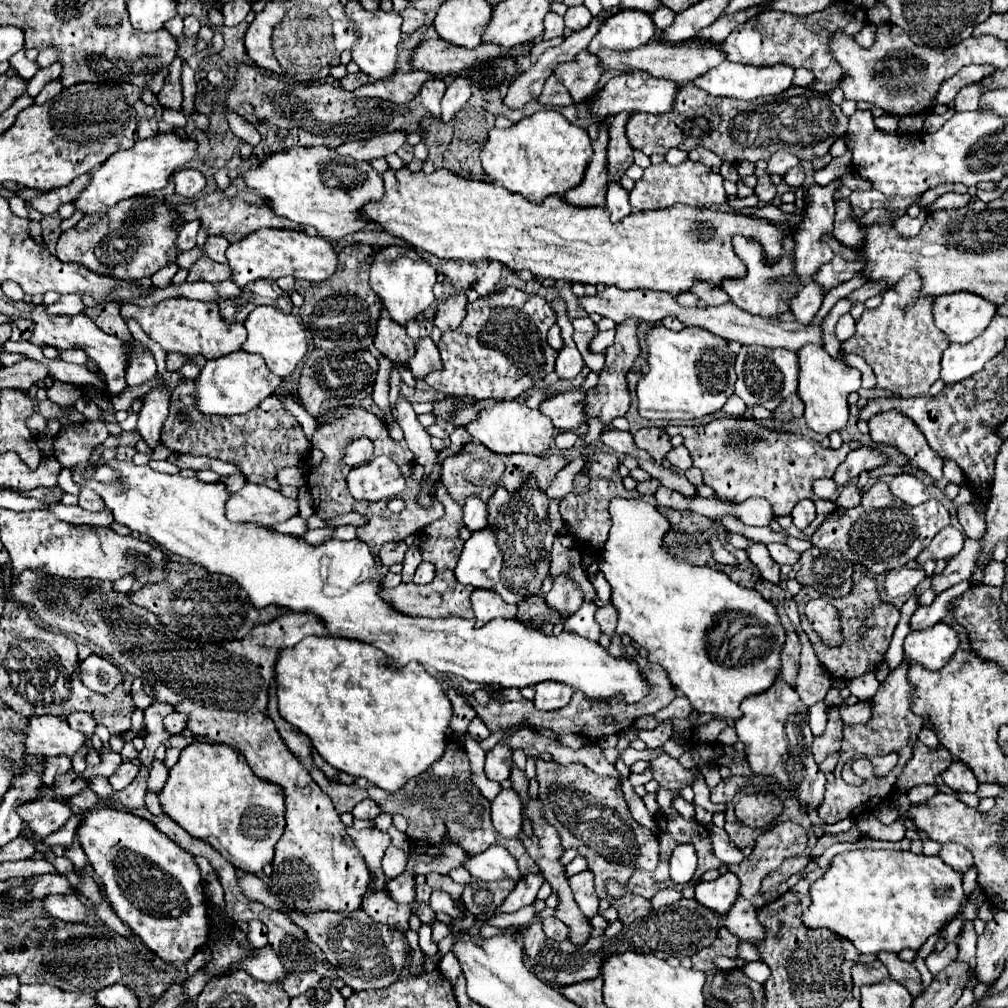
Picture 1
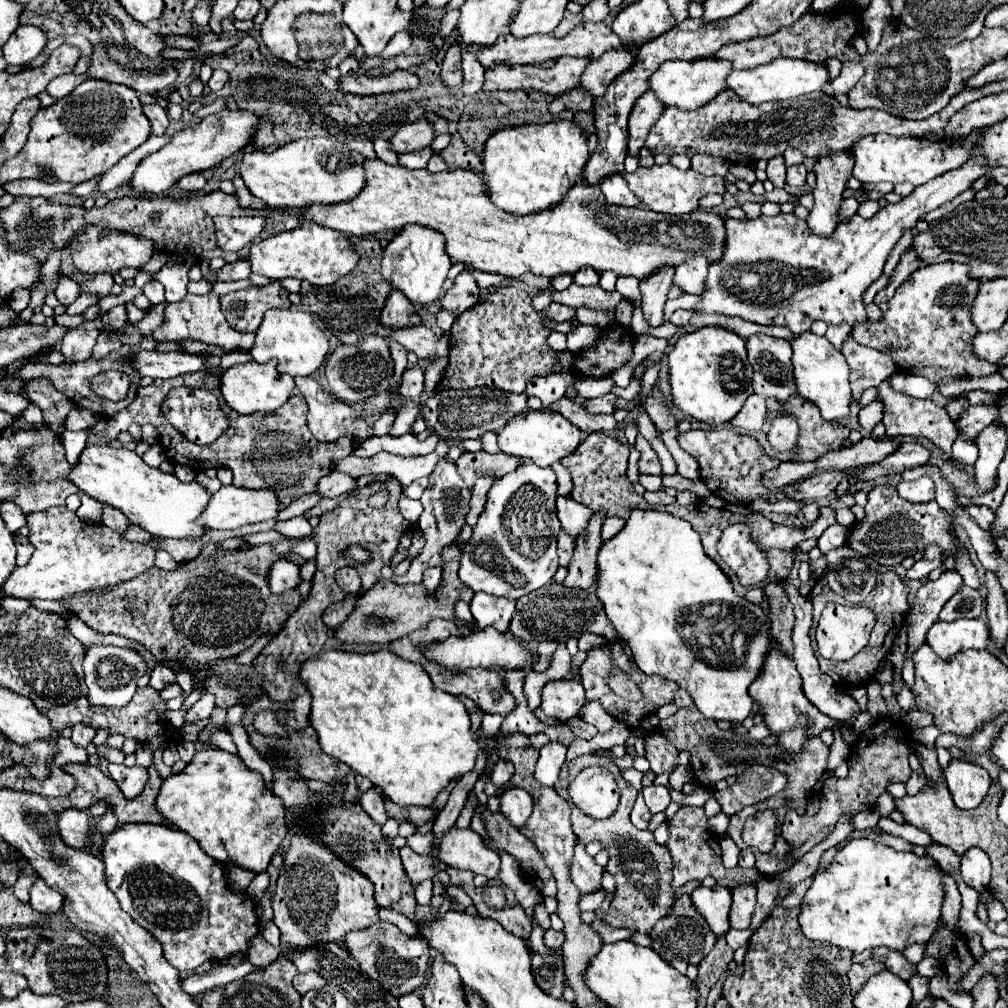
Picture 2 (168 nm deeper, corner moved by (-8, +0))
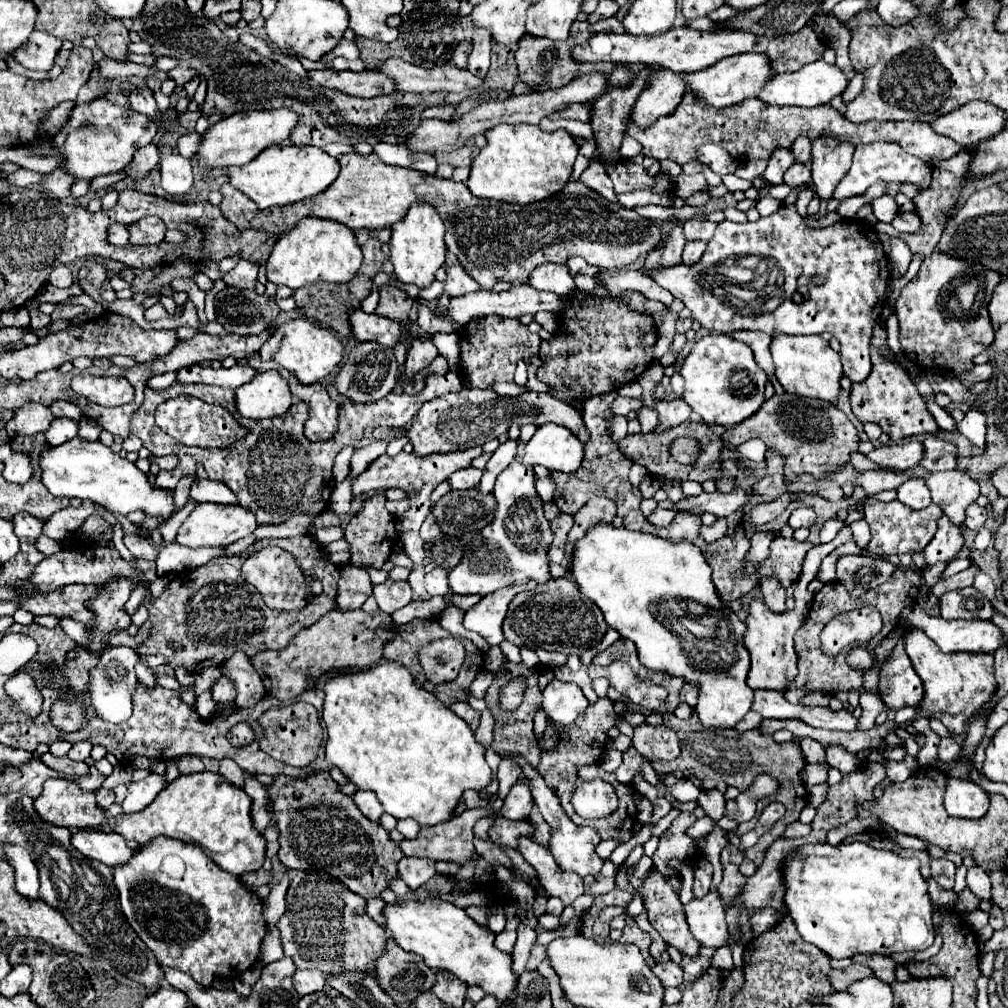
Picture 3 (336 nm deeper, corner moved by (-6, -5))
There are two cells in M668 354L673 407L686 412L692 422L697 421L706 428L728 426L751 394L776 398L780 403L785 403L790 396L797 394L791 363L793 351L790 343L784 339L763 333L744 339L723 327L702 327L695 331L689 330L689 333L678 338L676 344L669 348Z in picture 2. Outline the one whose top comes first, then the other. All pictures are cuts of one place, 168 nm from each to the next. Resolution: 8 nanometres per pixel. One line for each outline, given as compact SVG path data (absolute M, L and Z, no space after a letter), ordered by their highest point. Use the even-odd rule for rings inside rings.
M702 327L689 330L689 333L678 338L676 344L668 350L669 381L672 386L673 407L689 415L692 422L699 422L706 428L728 426L736 414L742 410L746 400L754 393L753 367L747 357L745 339L723 327Z
M760 333L745 339L745 344L753 367L755 394L776 398L780 403L797 394L791 363L793 351L787 340Z

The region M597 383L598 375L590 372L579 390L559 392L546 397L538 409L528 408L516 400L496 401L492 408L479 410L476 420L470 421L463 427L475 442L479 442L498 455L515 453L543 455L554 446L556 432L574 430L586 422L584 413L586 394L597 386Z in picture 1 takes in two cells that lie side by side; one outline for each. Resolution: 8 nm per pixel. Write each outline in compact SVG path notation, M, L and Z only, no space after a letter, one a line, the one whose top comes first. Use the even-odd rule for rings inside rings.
M590 372L579 390L559 392L546 397L537 410L550 418L556 432L577 429L580 424L586 422L584 413L586 394L597 386L597 383L598 375Z
M516 400L496 401L492 408L479 410L476 420L470 421L463 427L475 442L479 442L498 455L515 453L543 455L554 446L556 435L556 429L548 416Z

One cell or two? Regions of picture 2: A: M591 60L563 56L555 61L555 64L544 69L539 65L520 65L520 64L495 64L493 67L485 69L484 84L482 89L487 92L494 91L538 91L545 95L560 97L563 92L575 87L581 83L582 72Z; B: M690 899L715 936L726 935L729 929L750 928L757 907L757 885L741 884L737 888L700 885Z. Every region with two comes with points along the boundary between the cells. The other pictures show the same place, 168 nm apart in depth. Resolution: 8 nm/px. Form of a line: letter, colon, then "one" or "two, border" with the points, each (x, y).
A: one
B: two, border (731, 889), (731, 903), (728, 912), (730, 928)

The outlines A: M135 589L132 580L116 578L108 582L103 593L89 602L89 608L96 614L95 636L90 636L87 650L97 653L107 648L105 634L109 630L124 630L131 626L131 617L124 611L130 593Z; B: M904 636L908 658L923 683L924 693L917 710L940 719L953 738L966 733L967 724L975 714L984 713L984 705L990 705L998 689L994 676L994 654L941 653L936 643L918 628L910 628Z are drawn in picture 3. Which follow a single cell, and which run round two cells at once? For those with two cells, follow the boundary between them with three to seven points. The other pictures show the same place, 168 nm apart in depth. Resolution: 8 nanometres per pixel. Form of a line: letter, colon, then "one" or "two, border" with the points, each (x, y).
A: one
B: one

